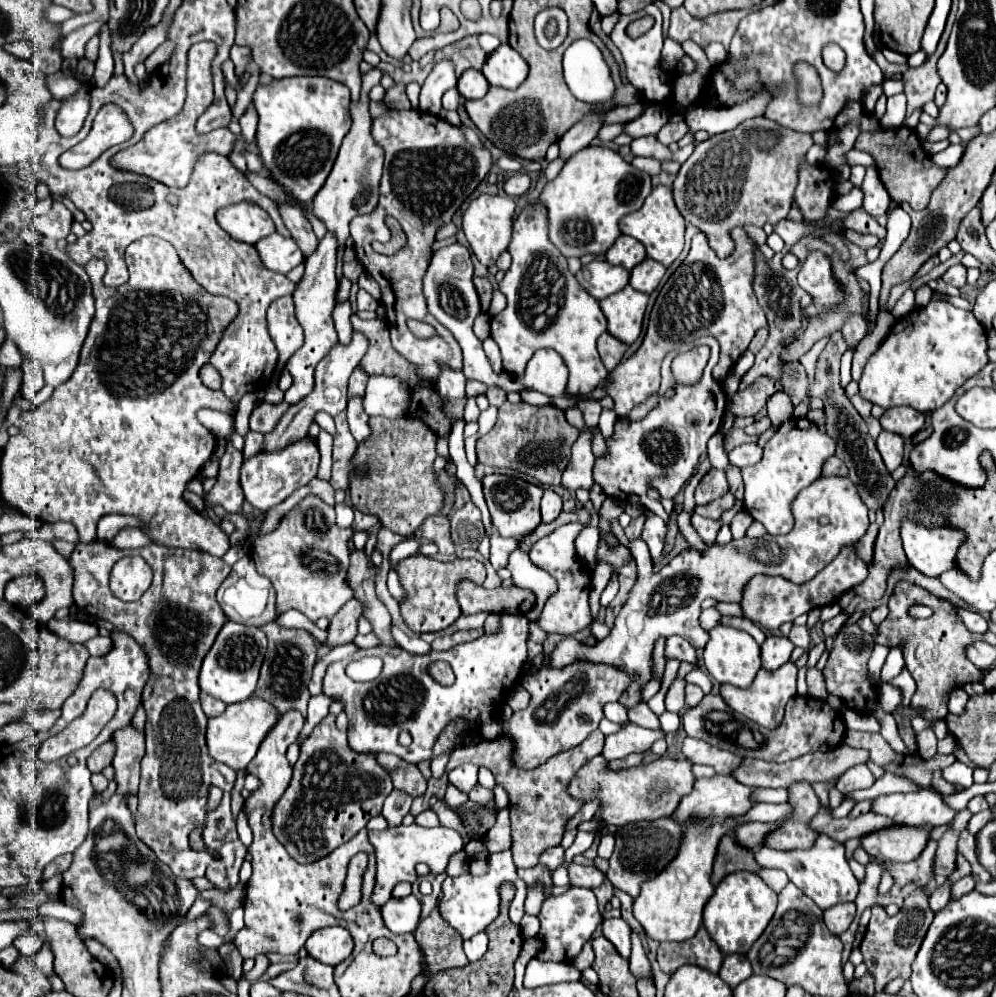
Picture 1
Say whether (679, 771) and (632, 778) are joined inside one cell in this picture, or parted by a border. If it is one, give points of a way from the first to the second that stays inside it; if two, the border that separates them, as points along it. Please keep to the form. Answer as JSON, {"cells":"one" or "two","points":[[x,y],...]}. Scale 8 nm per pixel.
{"cells":"one","points":[[656,779]]}

